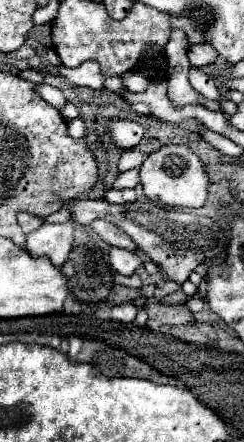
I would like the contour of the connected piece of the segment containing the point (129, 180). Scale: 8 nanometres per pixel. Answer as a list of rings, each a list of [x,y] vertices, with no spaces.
[[[130,169],[130,171],[122,173],[122,177],[116,179],[116,189],[134,189],[138,183],[140,183],[138,169]]]

